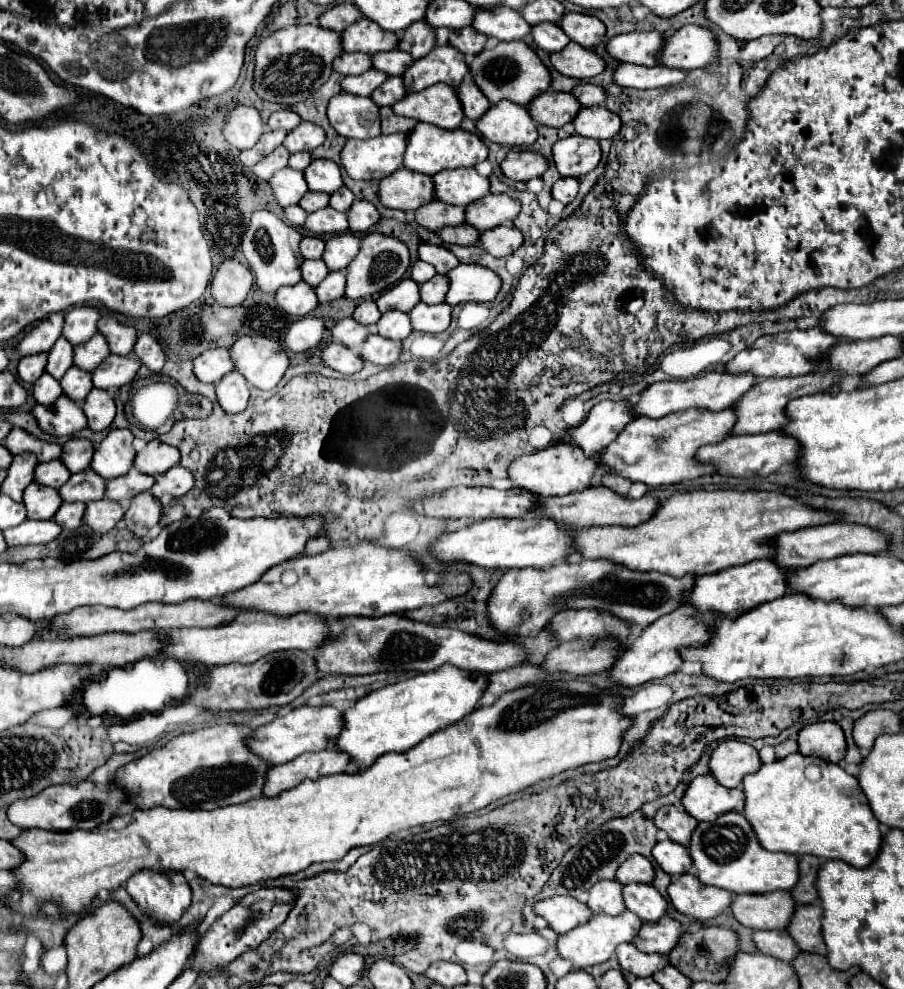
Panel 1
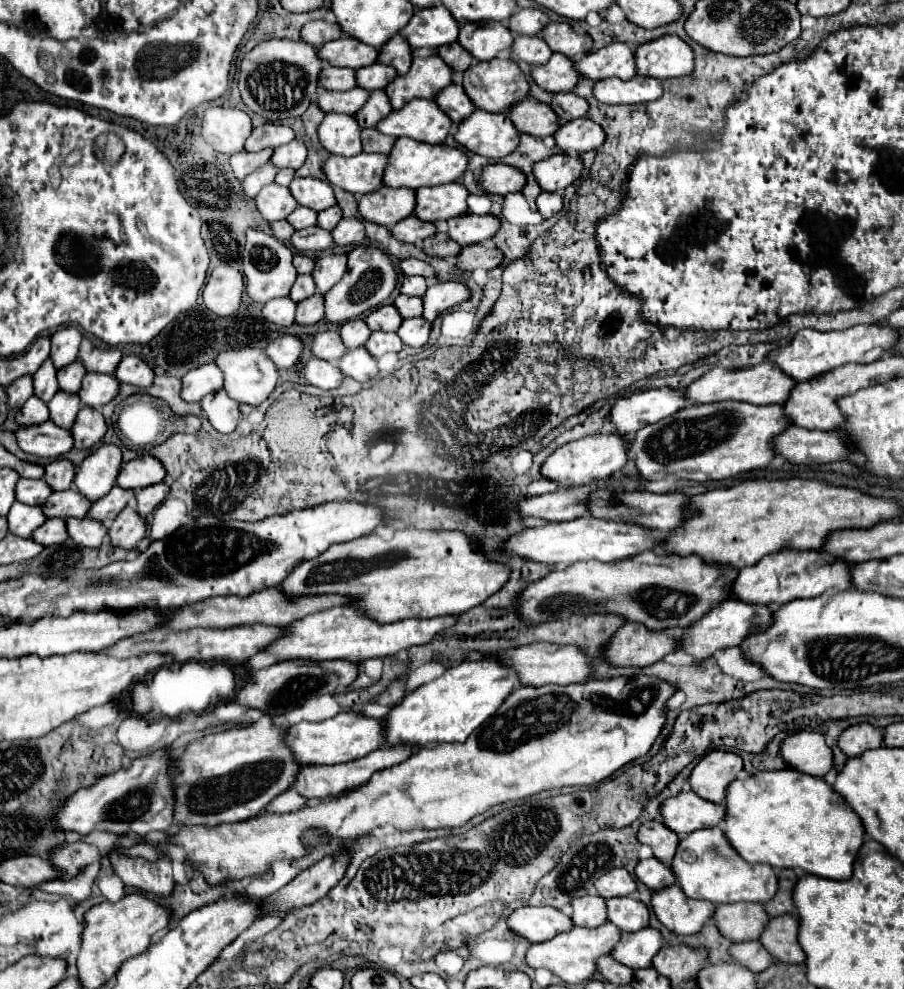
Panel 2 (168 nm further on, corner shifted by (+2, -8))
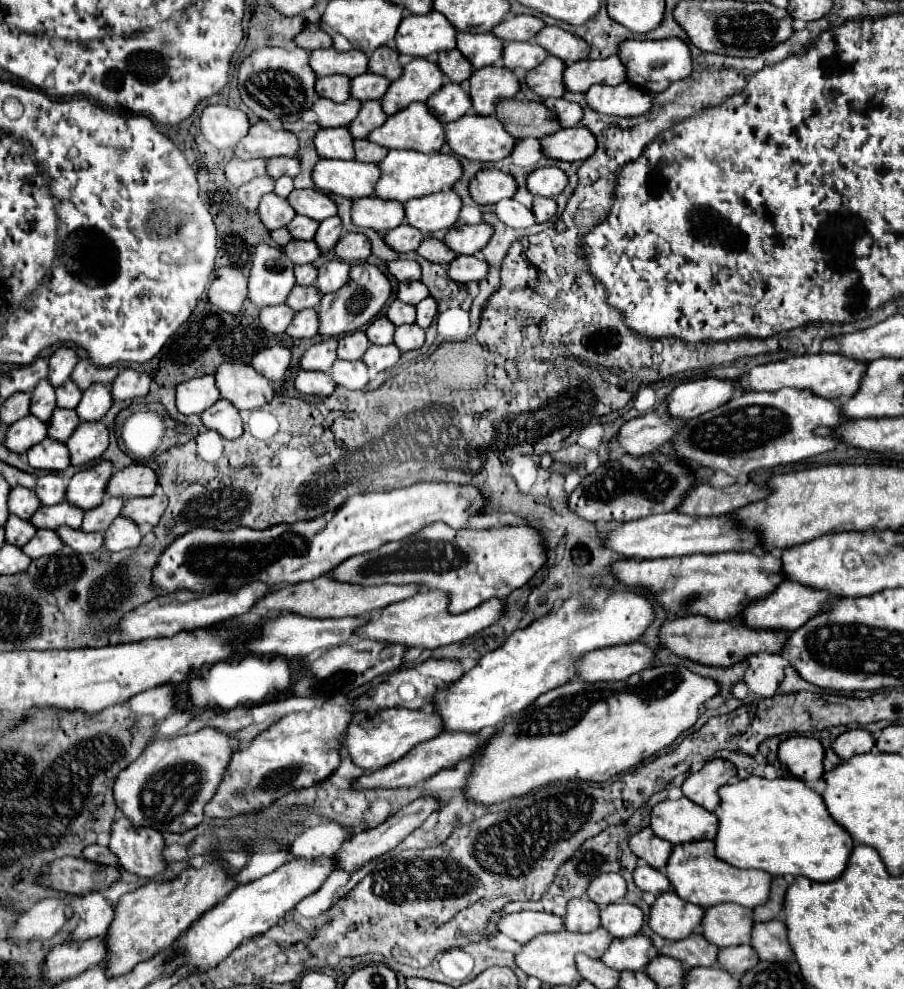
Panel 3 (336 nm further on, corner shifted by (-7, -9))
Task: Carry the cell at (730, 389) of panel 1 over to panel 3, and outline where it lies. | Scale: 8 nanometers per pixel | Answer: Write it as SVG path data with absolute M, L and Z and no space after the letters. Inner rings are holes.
M815 353L815 355L787 357L783 361L757 365L743 377L737 377L735 383L739 383L743 391L775 393L783 387L791 387L791 389L799 389L799 391L811 391L813 395L823 397L823 399L837 401L843 397L851 397L857 391L857 385L861 381L865 367L867 367L865 363L855 363L855 361L843 359L843 355L837 355L837 353Z

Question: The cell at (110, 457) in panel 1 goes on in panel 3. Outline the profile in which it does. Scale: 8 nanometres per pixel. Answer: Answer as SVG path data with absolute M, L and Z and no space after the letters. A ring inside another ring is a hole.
M99 461L93 467L87 467L73 475L67 487L65 499L85 511L97 507L107 497L107 483L113 475L111 461Z

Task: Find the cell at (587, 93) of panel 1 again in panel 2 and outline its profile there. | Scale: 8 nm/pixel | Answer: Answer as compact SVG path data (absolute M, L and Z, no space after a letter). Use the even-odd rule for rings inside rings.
M572 92L568 94L554 94L552 96L552 104L556 104L562 112L566 120L574 120L574 118L584 118L588 112L588 102L580 96L574 96Z

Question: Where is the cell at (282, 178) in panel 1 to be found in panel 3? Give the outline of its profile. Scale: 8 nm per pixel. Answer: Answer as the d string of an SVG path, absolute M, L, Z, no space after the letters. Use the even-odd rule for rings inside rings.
M275 193L263 195L257 211L269 231L285 227L295 217L295 209L289 205L289 201L285 197L275 195Z

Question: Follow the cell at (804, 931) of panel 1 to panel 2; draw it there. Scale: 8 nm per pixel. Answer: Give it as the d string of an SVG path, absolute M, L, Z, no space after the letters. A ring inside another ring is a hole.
M778 916L770 918L760 934L760 944L780 962L786 964L802 964L804 952L798 946L798 920L794 916Z

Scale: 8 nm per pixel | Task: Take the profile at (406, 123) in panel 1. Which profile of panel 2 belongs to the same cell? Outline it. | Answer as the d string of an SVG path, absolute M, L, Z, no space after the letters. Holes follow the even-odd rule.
M376 128L362 130L362 150L364 152L378 152L378 154L388 154L394 146L396 138L380 134Z

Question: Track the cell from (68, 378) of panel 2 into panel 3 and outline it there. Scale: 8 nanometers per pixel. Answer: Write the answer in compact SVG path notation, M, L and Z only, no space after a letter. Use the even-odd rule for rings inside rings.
M67 381L57 389L57 407L75 409L77 403L81 401L81 395L83 395L83 391L73 381Z

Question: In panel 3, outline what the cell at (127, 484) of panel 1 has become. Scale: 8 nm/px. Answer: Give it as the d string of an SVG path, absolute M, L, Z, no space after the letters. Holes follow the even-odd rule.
M107 497L99 507L95 507L95 509L85 513L81 529L83 531L101 531L101 533L107 531L107 527L113 523L113 519L117 515L121 515L123 505L125 505L125 499L121 499L121 497Z

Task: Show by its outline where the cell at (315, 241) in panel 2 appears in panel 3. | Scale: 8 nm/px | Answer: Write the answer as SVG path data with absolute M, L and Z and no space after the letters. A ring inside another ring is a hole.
M293 239L287 247L285 247L289 259L295 263L295 265L305 265L305 263L315 263L315 259L319 259L321 255L321 249L319 245L315 243L315 239L311 241L297 241Z

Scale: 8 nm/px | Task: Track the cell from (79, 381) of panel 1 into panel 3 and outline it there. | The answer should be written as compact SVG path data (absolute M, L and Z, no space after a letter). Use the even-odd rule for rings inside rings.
M57 407L49 419L49 437L65 443L77 425L79 425L79 415L75 413L75 409L59 409Z

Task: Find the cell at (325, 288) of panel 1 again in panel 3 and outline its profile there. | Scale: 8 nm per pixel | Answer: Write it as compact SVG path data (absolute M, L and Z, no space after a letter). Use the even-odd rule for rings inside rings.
M303 309L295 315L291 327L287 327L287 335L295 339L305 339L305 337L315 337L319 333L319 317L315 309Z

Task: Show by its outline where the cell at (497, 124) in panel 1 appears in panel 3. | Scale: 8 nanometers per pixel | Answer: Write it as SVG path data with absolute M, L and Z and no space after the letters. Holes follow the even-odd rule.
M467 113L463 119L445 125L445 135L457 155L477 161L501 161L515 147L515 139L507 135L495 115Z

